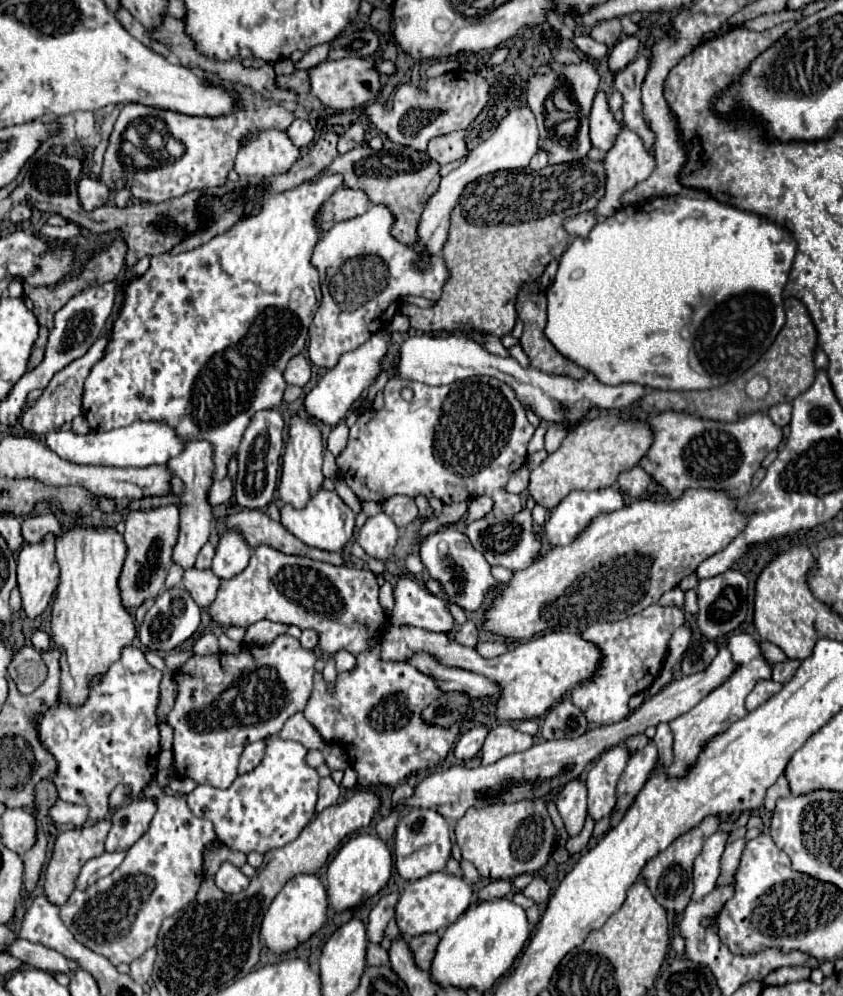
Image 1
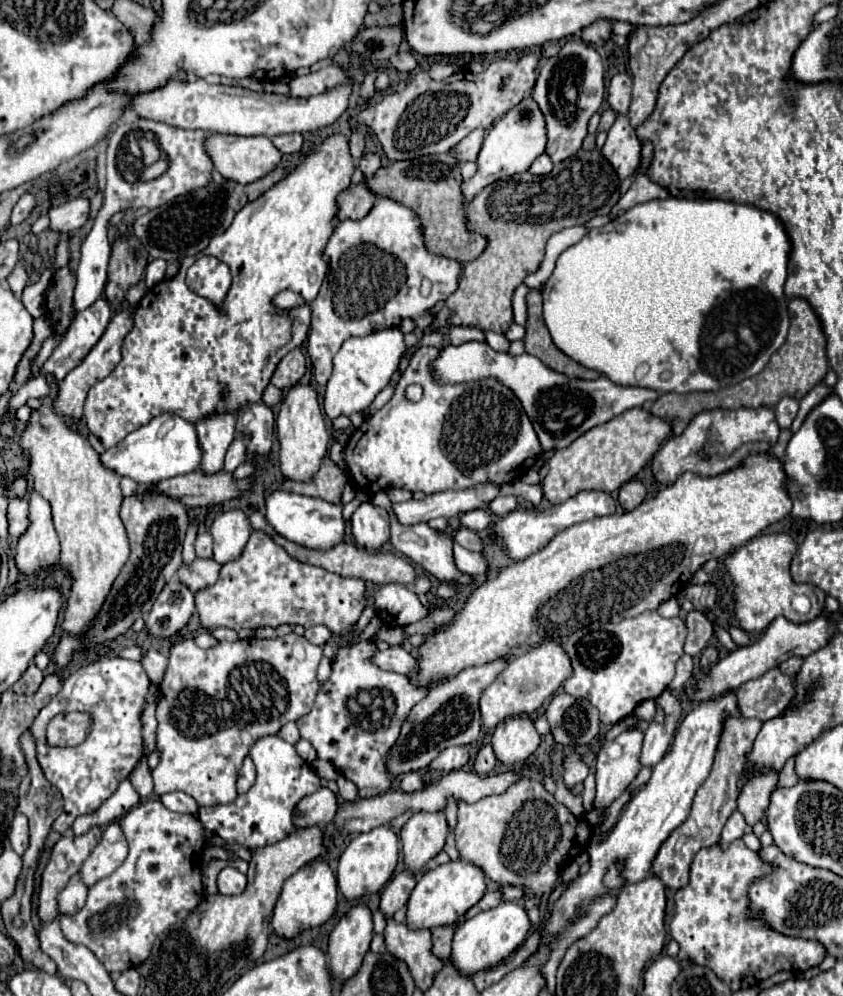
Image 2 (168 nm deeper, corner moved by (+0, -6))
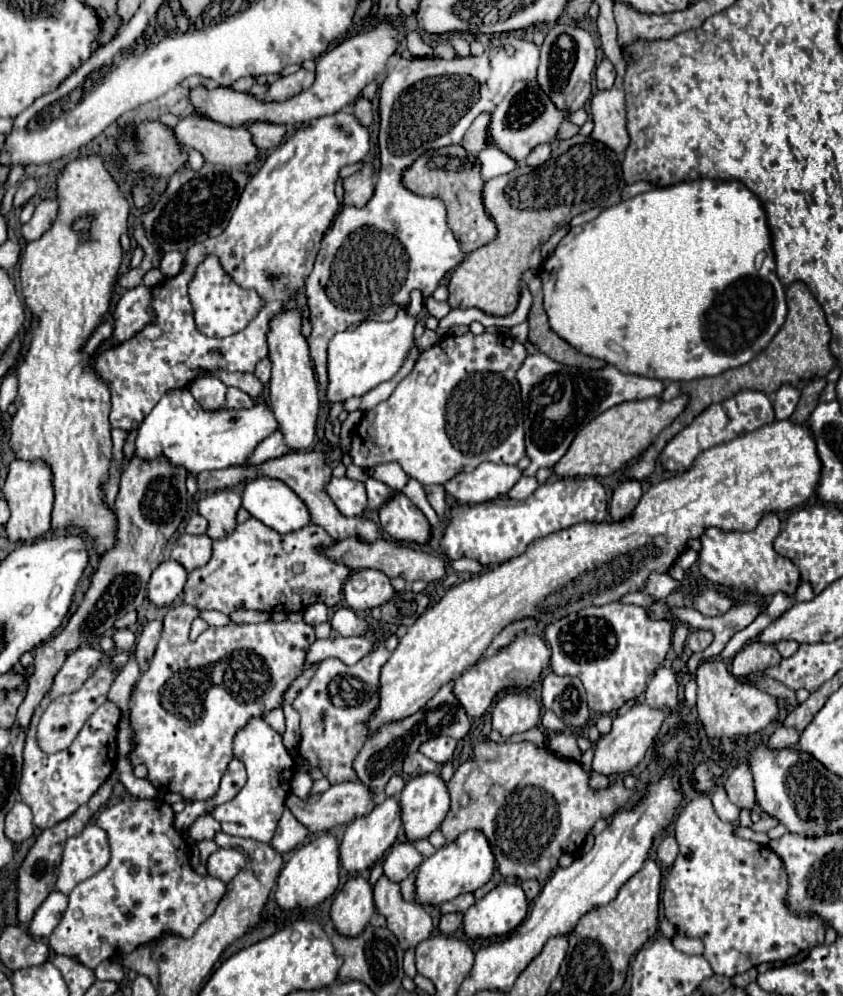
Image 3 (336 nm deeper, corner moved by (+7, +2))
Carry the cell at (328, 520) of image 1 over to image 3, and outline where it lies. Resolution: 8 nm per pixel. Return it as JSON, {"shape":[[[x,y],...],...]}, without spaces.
{"shape":[[[256,476],[256,478],[248,480],[244,486],[244,492],[242,492],[242,506],[250,512],[252,518],[260,520],[262,524],[266,524],[268,528],[272,528],[280,534],[288,534],[288,532],[300,530],[306,524],[310,524],[306,504],[282,480],[276,480],[276,478]]]}

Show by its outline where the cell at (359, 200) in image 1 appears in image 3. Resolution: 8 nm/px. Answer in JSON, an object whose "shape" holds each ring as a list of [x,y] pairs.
{"shape":[[[366,162],[362,170],[358,170],[356,174],[344,180],[344,204],[362,208],[372,198],[372,192],[374,192],[372,174],[374,174],[374,166]]]}

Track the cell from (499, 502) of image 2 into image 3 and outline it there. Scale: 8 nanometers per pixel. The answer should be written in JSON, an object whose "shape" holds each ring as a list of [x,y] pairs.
{"shape":[[[522,476],[522,478],[514,484],[514,488],[508,492],[508,496],[512,496],[514,500],[524,500],[524,498],[528,498],[536,488],[538,488],[538,480],[536,480],[534,476]]]}

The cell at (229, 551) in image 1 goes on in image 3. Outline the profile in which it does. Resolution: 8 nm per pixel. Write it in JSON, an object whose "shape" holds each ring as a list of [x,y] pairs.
{"shape":[[[232,488],[216,490],[198,500],[198,514],[208,520],[208,536],[218,540],[236,528],[236,512],[240,508],[240,494]]]}

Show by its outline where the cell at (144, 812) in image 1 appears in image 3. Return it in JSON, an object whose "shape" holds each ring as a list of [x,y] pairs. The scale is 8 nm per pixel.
{"shape":[[[86,824],[78,836],[66,840],[54,890],[70,894],[76,884],[100,872],[104,864],[108,864],[108,836],[96,824]]]}

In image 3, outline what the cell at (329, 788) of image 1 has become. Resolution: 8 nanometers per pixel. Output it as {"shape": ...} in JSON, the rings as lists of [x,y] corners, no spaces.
{"shape":[[[284,810],[284,814],[282,814],[282,818],[278,822],[278,830],[276,830],[270,846],[276,852],[284,854],[284,852],[294,850],[306,838],[306,834],[308,834],[308,830],[292,816],[292,812]]]}

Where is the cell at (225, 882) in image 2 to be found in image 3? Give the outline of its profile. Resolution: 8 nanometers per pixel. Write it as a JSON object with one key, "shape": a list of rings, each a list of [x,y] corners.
{"shape":[[[218,848],[206,860],[206,872],[224,882],[230,882],[244,868],[244,854],[236,848]]]}

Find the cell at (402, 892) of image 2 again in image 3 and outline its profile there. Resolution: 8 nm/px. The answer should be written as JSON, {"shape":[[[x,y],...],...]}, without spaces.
{"shape":[[[402,842],[388,850],[384,858],[384,874],[392,876],[392,880],[396,882],[402,882],[420,864],[422,864],[422,854],[412,846],[412,842]]]}

